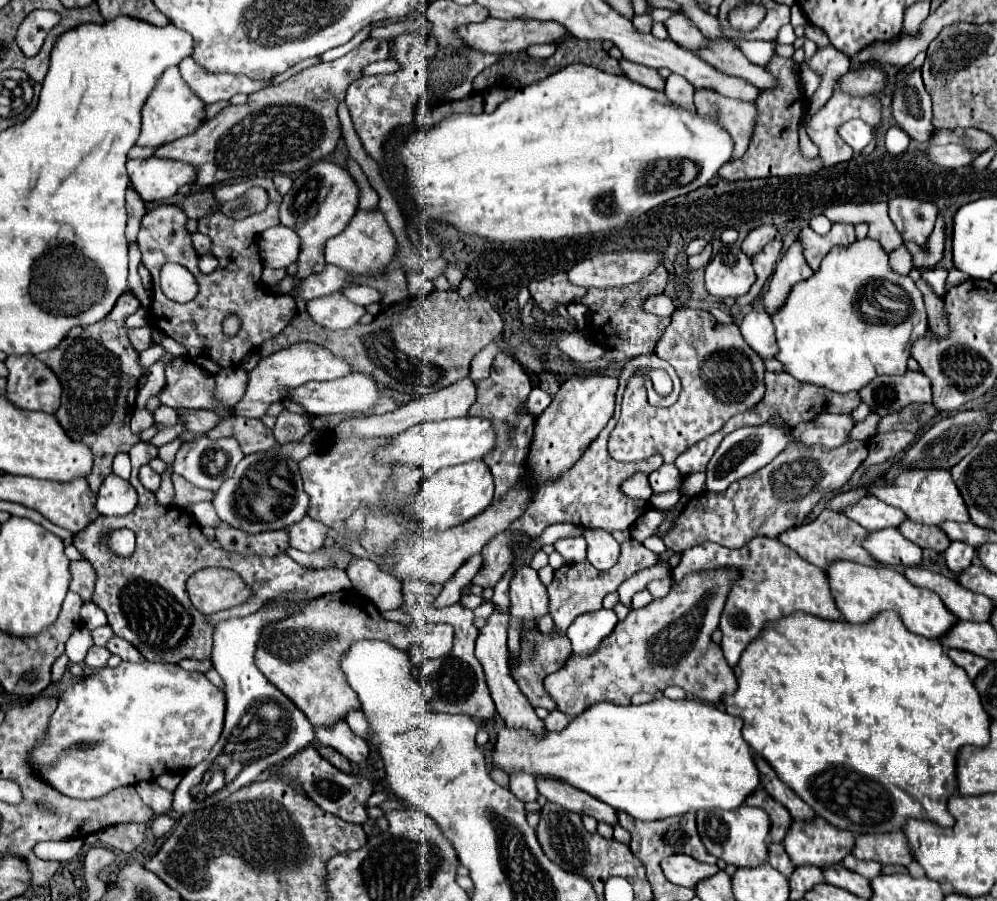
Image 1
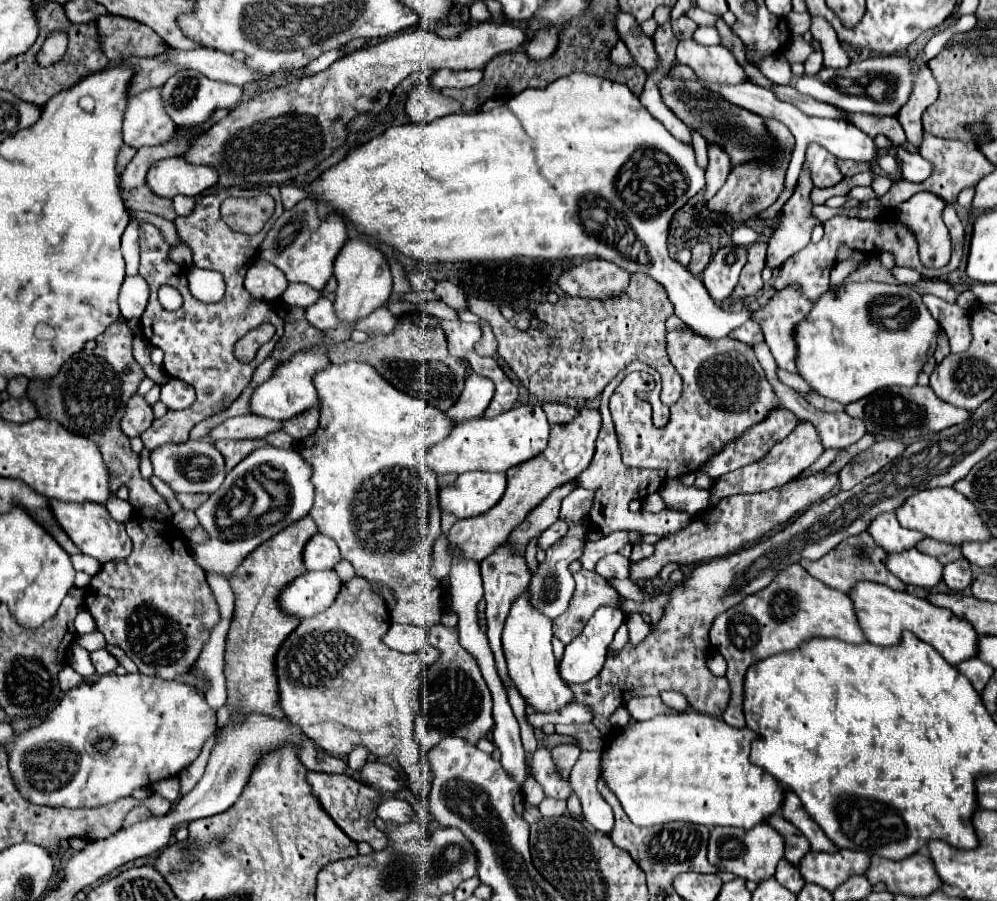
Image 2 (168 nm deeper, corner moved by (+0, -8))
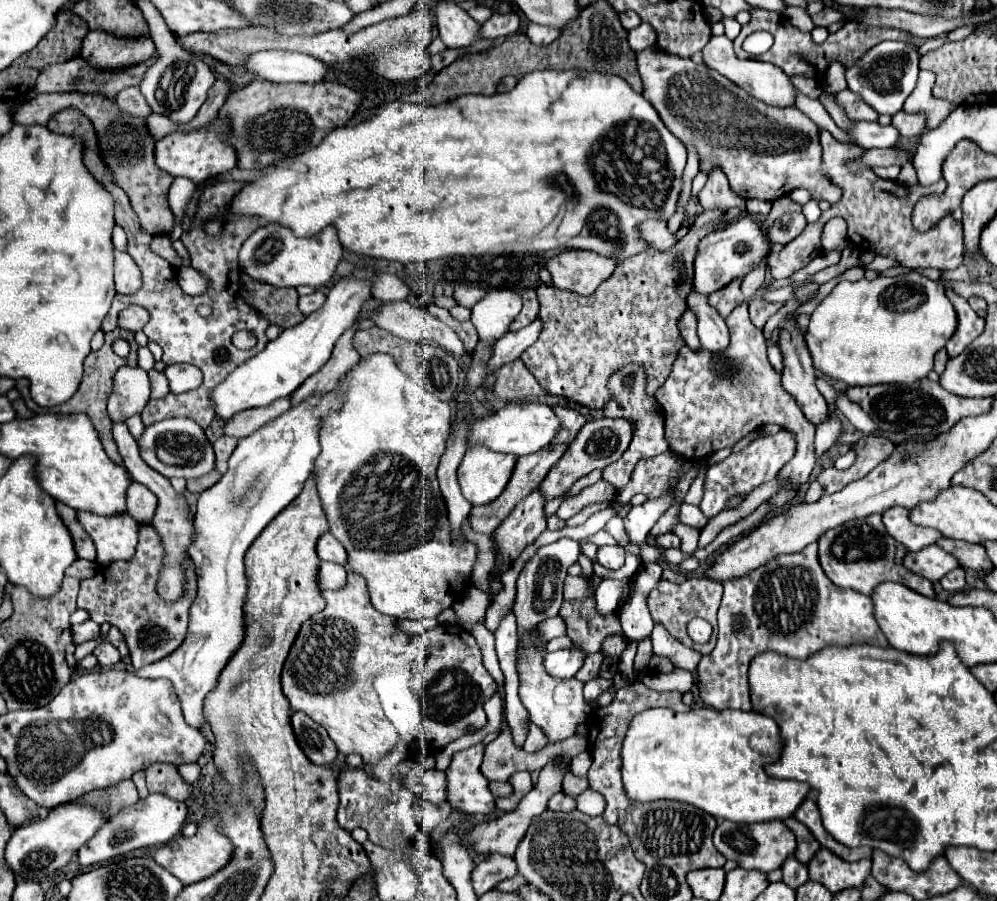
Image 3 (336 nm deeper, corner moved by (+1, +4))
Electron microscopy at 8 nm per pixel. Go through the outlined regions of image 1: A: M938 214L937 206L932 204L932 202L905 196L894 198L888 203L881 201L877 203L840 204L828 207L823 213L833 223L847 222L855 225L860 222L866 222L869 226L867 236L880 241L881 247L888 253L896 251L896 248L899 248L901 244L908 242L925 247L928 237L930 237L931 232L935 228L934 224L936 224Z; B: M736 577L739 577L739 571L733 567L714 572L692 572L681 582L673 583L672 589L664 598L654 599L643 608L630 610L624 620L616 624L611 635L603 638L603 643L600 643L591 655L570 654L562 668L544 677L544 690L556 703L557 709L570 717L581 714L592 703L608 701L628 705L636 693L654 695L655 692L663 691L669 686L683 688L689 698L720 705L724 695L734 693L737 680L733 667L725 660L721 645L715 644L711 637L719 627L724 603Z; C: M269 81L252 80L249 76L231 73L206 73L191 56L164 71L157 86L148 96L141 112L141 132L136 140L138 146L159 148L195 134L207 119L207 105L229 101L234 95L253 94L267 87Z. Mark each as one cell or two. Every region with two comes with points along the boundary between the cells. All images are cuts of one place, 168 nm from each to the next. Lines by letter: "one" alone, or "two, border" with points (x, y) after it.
A: two, border (887, 203), (888, 215), (903, 242)
B: one
C: two, border (177, 64), (184, 81), (206, 105)

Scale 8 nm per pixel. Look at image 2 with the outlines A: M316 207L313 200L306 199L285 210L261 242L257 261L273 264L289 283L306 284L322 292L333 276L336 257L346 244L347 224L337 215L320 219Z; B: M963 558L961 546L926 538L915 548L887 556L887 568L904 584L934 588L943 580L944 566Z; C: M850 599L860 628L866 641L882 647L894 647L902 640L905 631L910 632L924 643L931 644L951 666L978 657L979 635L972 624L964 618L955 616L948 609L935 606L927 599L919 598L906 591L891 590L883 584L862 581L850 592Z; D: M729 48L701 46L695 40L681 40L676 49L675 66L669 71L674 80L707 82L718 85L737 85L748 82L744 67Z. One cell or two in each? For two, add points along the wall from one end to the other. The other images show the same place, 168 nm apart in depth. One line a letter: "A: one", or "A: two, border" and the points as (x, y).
A: one
B: two, border (915, 548), (930, 555), (945, 564)
C: one
D: two, border (676, 62), (687, 65), (698, 79)

